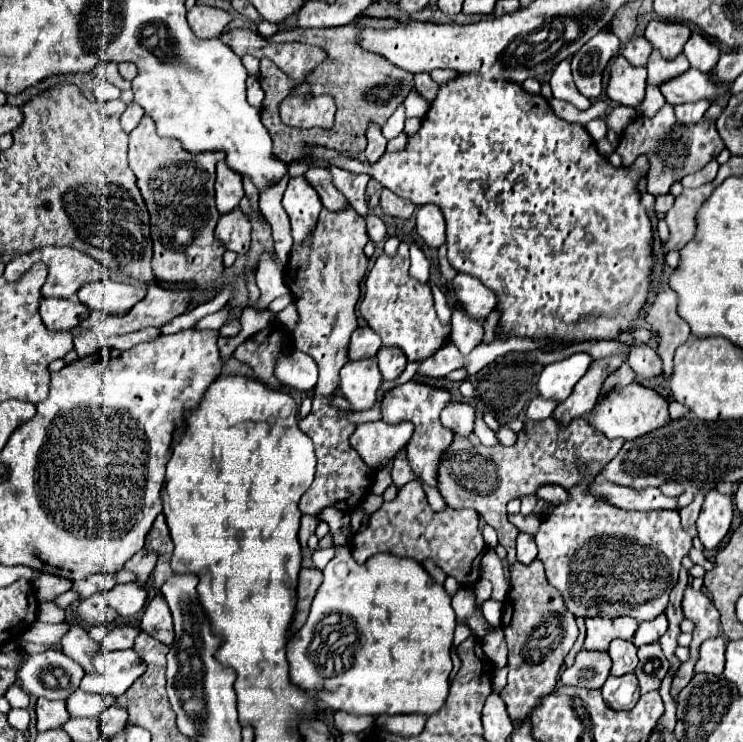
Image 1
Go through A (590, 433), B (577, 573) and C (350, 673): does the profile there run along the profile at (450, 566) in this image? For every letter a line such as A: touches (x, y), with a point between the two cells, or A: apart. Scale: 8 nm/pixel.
A: touches (468, 508)
B: apart
C: touches (378, 553)

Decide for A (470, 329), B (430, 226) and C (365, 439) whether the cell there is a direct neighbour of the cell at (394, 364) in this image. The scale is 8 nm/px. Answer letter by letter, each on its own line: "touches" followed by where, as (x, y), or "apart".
A: apart
B: apart
C: apart

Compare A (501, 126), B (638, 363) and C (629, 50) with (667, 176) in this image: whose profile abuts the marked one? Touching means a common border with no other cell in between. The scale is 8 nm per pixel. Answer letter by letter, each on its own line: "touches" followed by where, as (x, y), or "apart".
A: touches (634, 161)
B: apart
C: apart

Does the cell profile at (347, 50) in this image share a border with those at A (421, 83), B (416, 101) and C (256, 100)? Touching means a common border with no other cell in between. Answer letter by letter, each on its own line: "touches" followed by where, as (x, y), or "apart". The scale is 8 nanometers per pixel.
A: touches (414, 85)
B: touches (407, 96)
C: touches (264, 93)

